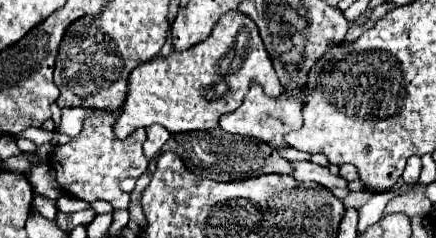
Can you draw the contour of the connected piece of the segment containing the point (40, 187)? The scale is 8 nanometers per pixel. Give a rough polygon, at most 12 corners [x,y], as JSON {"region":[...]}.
{"region":[[33,166],[29,182],[35,192],[57,200],[61,194],[53,168]]}

